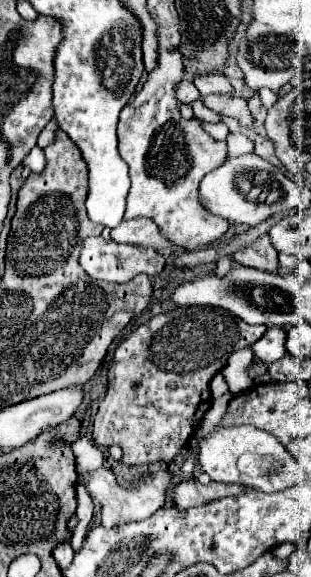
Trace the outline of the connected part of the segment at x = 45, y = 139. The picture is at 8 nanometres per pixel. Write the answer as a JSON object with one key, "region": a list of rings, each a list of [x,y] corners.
{"region":[[[51,120],[45,128],[43,128],[43,132],[39,134],[39,138],[37,138],[37,144],[41,146],[41,148],[45,148],[45,146],[49,146],[51,142],[54,141],[55,131],[58,128],[55,120]]]}

